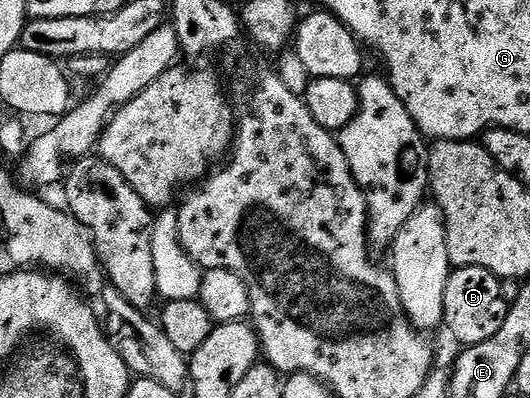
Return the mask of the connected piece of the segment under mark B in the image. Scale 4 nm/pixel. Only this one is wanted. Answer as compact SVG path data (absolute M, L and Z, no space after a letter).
M458 267L449 271L444 294L443 326L448 327L449 333L460 342L461 348L490 341L490 337L502 329L502 321L506 321L509 306L506 297L502 297L500 278L490 273L490 269Z

